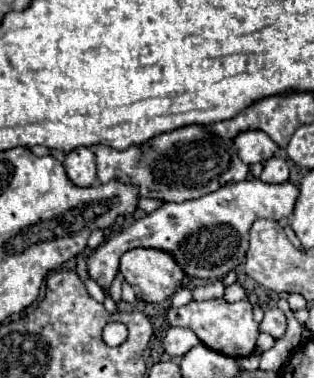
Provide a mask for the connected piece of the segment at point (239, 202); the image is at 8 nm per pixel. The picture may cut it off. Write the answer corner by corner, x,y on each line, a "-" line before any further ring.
249,177
241,183
225,185
209,195
203,195
201,199
191,199
185,203
163,203
153,213
133,221
127,229
99,245
87,261
89,275
101,287
109,287
119,269
121,255
129,249
145,247
169,253
187,277
209,281
223,279
229,271
235,271
239,263
245,261
249,247
249,227
253,221
259,217
273,221
289,217
293,213
297,195
297,187
289,181
269,185
257,177

